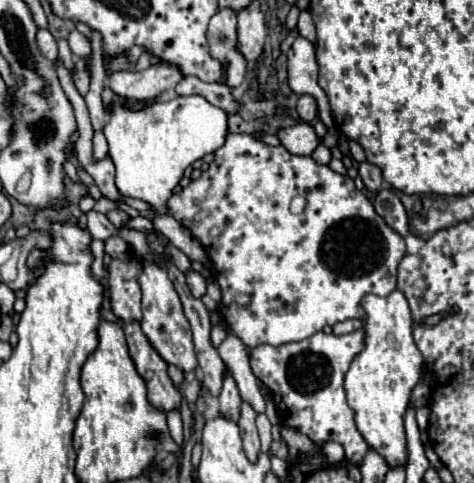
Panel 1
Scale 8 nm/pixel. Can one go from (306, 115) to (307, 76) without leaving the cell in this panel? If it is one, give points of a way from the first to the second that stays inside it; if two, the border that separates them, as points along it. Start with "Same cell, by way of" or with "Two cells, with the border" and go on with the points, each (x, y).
Two cells, with the border (299, 96), (311, 95), (312, 97), (314, 97), (314, 99), (316, 99), (319, 111), (318, 117)

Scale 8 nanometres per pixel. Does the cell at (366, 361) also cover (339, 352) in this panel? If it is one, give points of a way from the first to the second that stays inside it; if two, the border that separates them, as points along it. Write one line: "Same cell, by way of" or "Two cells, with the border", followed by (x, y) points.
Two cells, with the border (363, 326), (366, 330), (365, 349), (354, 357), (346, 373), (344, 387), (348, 405), (354, 411), (356, 429), (362, 435), (363, 440), (366, 441)

